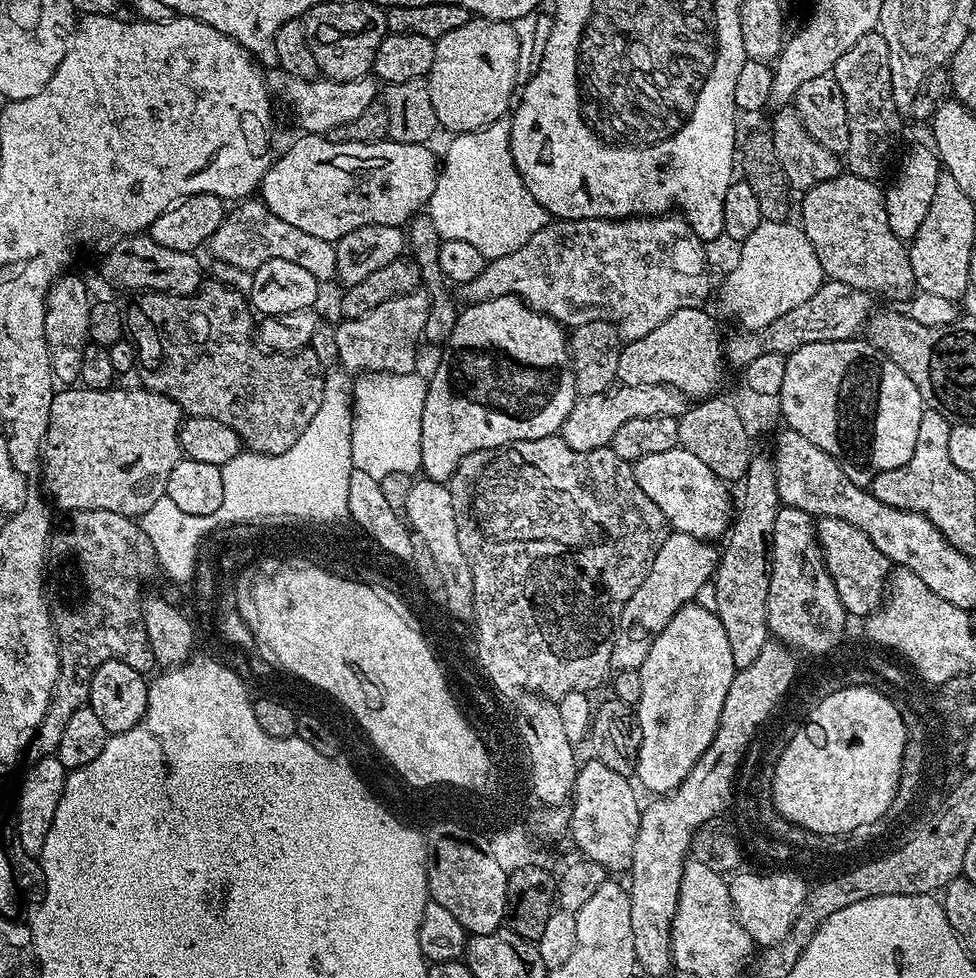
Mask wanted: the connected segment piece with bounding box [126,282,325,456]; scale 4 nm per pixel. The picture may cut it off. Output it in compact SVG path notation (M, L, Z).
M217 282L201 283L193 296L171 296L165 292L142 292L126 308L126 332L136 347L138 380L143 387L170 398L181 413L202 418L218 418L238 434L241 445L263 456L286 454L322 406L325 369L320 360L305 350L287 357L284 368L256 368L254 313L246 296Z

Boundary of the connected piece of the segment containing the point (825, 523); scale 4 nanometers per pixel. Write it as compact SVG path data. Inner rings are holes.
M819 517L815 521L816 541L820 543L820 552L824 555L824 565L834 582L834 590L838 590L838 598L842 598L842 606L849 617L867 618L884 603L890 561L858 530L858 526L850 526L842 518Z

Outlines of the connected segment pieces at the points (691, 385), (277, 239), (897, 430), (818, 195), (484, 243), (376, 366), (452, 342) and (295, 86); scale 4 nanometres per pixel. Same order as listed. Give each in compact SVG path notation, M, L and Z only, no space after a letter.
M703 307L678 310L646 334L646 338L627 341L618 358L619 383L626 386L665 384L689 398L711 398L721 391L726 369L726 344L720 328Z
M244 198L239 201L235 205L236 208L227 213L224 217L224 221L222 222L222 226L218 226L218 230L214 230L214 234L211 238L208 239L208 243L206 245L207 251L212 251L211 259L213 261L220 261L222 263L229 263L230 266L240 267L244 271L255 272L258 266L262 266L262 262L270 262L270 258L282 258L285 262L295 262L298 266L303 266L309 274L314 274L314 278L321 282L330 281L335 277L336 274L336 249L334 247L333 241L331 240L323 240L322 238L314 238L314 234L305 234L303 230L298 230L298 226L290 226L290 222L282 222L282 218L278 218L275 214L273 214L270 209L265 206L264 201L259 198Z
M864 338L839 340L838 342L810 342L806 346L798 346L798 350L789 352L786 357L786 374L782 381L779 399L779 415L784 416L785 422L788 423L785 425L791 431L802 434L802 438L814 442L814 446L818 446L818 450L826 450L826 454L830 454L830 458L834 458L838 462L838 466L842 466L842 470L846 474L846 478L850 478L850 482L865 486L870 486L878 474L886 474L886 470L898 470L898 466L906 466L906 462L910 462L911 456L914 455L914 446L918 442L918 426L922 422L922 414L926 407L922 394L918 394L918 386L914 386L914 382L910 382L910 378L906 378L903 370L894 366L894 362L890 362L890 358L886 358L886 354L882 354Z
M851 174L835 176L803 193L804 201L800 204L798 224L810 240L827 279L846 282L846 286L857 288L876 298L885 296L888 300L904 302L913 295L916 279L914 270L910 270L910 258L905 241L900 240L890 230L884 195L877 181L858 178Z
M511 119L495 120L490 126L480 128L477 132L462 132L451 137L448 153L442 156L442 167L439 169L434 194L428 199L426 214L434 222L434 230L438 230L441 240L458 238L462 242L470 242L470 246L478 249L485 261L502 258L502 254L514 254L538 230L550 223L548 212L538 202L534 202L534 194L526 190L523 178L514 166L514 158L510 150Z
M417 290L374 306L374 310L362 318L341 319L336 328L339 363L353 374L409 375L416 364L416 339L419 341L424 334L428 301L428 293Z
M492 296L486 302L468 304L458 322L454 322L454 334L448 339L447 347L452 348L448 361L438 365L432 380L430 376L427 381L426 402L422 406L423 475L447 482L462 458L478 450L557 435L578 399L568 337L565 325L545 312L536 312L516 296Z
M272 66L272 69L267 69L266 83L269 93L277 101L280 99L288 103L293 118L308 134L326 134L346 122L354 122L354 118L358 118L362 110L366 110L378 100L378 88L376 92L378 84L371 75L366 75L360 80L329 80L327 78L303 80L286 74L279 66Z

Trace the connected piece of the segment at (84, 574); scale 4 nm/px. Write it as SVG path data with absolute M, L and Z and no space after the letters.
M78 510L77 512L67 513L63 517L65 520L55 525L52 530L52 535L48 541L48 550L46 553L46 564L50 569L50 580L52 580L56 585L51 585L50 592L50 611L52 614L52 627L56 629L56 644L60 647L60 669L58 670L58 678L56 679L56 691L50 698L50 706L46 706L46 714L42 718L42 722L38 726L38 730L32 736L32 742L30 745L30 752L33 752L33 757L39 758L41 756L55 756L58 750L58 742L62 742L62 733L66 731L66 725L70 722L70 717L74 714L74 710L85 707L88 702L88 695L90 694L90 682L94 678L94 670L98 670L98 666L102 666L102 662L110 662L111 660L117 660L118 662L126 662L126 666L134 666L134 670L138 670L142 673L147 673L149 671L148 667L153 667L156 664L156 659L154 658L154 650L150 650L150 638L146 638L146 626L144 625L144 618L142 615L142 597L145 595L146 589L144 589L144 583L151 578L152 575L157 575L158 565L156 563L156 555L154 554L154 546L150 546L150 538L146 538L146 534L142 529L140 529L139 523L131 516L123 516L122 514L114 514L114 510Z

